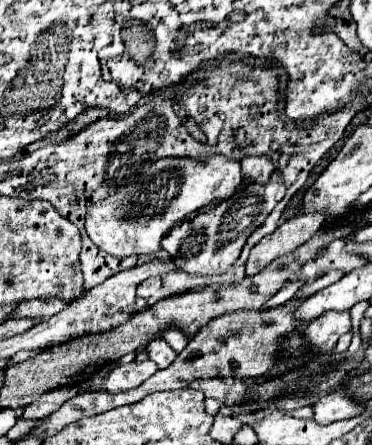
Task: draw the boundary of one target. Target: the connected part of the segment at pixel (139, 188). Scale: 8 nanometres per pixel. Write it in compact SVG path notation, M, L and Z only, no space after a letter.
M214 154L208 160L162 158L144 168L128 186L92 204L86 212L86 234L104 252L114 256L148 256L160 250L160 240L174 224L218 200L230 198L242 182L240 162Z

